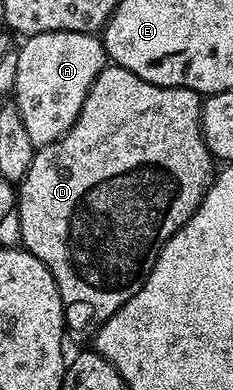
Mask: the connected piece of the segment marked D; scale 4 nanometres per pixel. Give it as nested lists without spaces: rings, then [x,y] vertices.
[[[107,66],[92,82],[88,90],[88,98],[84,98],[84,106],[76,118],[76,122],[60,139],[48,146],[37,149],[32,158],[32,166],[28,174],[17,185],[17,209],[16,221],[18,220],[18,232],[22,235],[21,247],[25,248],[52,274],[56,286],[60,290],[62,307],[66,309],[66,327],[78,336],[89,337],[98,331],[98,327],[128,298],[132,298],[144,286],[152,266],[158,261],[160,250],[188,222],[188,218],[194,216],[194,212],[200,206],[200,202],[206,197],[210,188],[210,181],[216,175],[216,161],[210,155],[208,146],[202,137],[202,102],[203,97],[197,92],[187,88],[161,88],[152,82],[144,82],[136,74],[117,66]]]

